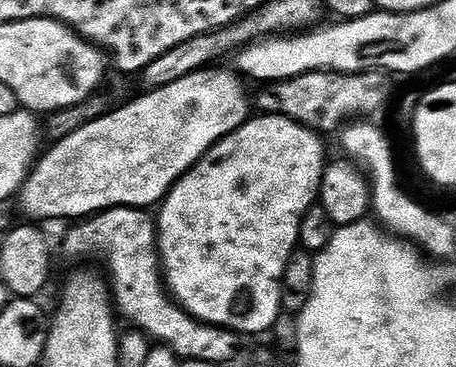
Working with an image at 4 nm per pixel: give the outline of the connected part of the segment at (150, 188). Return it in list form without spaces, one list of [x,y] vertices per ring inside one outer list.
[[[205,69],[202,71],[192,71],[186,77],[174,81],[165,87],[145,90],[144,95],[137,99],[132,99],[128,104],[124,103],[108,115],[99,116],[97,119],[89,121],[88,124],[79,128],[77,132],[70,134],[64,140],[53,142],[48,148],[49,151],[37,158],[32,172],[28,174],[28,179],[20,186],[18,200],[20,207],[29,215],[29,220],[40,221],[36,219],[76,219],[83,220],[85,217],[91,217],[101,211],[107,211],[114,207],[135,207],[137,209],[148,209],[153,205],[159,204],[164,196],[172,190],[172,186],[202,158],[203,155],[215,144],[220,142],[224,136],[229,135],[231,131],[238,130],[242,124],[247,123],[250,118],[248,112],[248,91],[244,88],[245,80],[241,78],[235,70],[212,71],[214,69]]]

